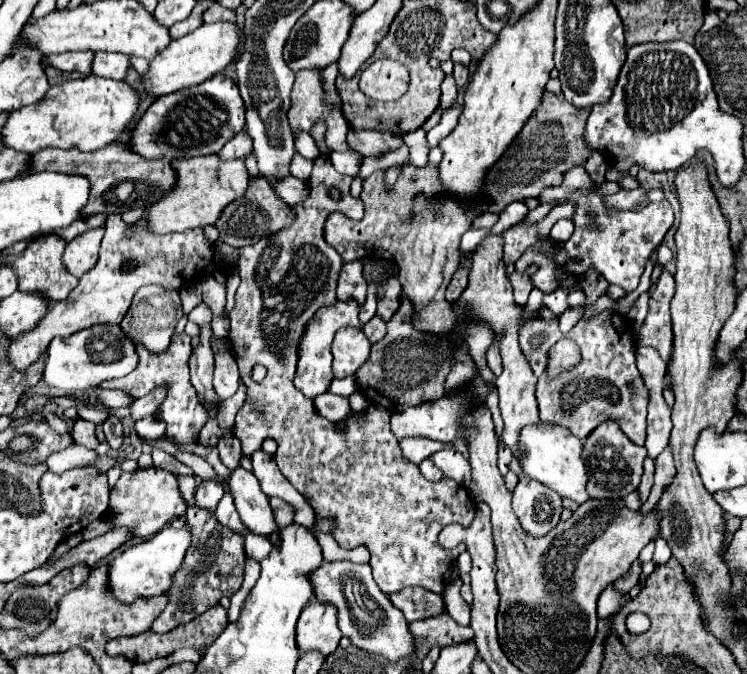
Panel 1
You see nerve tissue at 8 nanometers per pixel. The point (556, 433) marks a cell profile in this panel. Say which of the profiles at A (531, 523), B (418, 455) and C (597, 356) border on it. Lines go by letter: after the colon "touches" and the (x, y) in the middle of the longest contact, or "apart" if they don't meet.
A: touches (543, 484)
B: apart
C: touches (563, 426)

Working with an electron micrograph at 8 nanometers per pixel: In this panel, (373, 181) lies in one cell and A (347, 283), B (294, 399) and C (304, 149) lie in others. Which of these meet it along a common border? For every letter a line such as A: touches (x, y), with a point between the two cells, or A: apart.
A: touches (352, 260)
B: touches (327, 241)
C: apart

